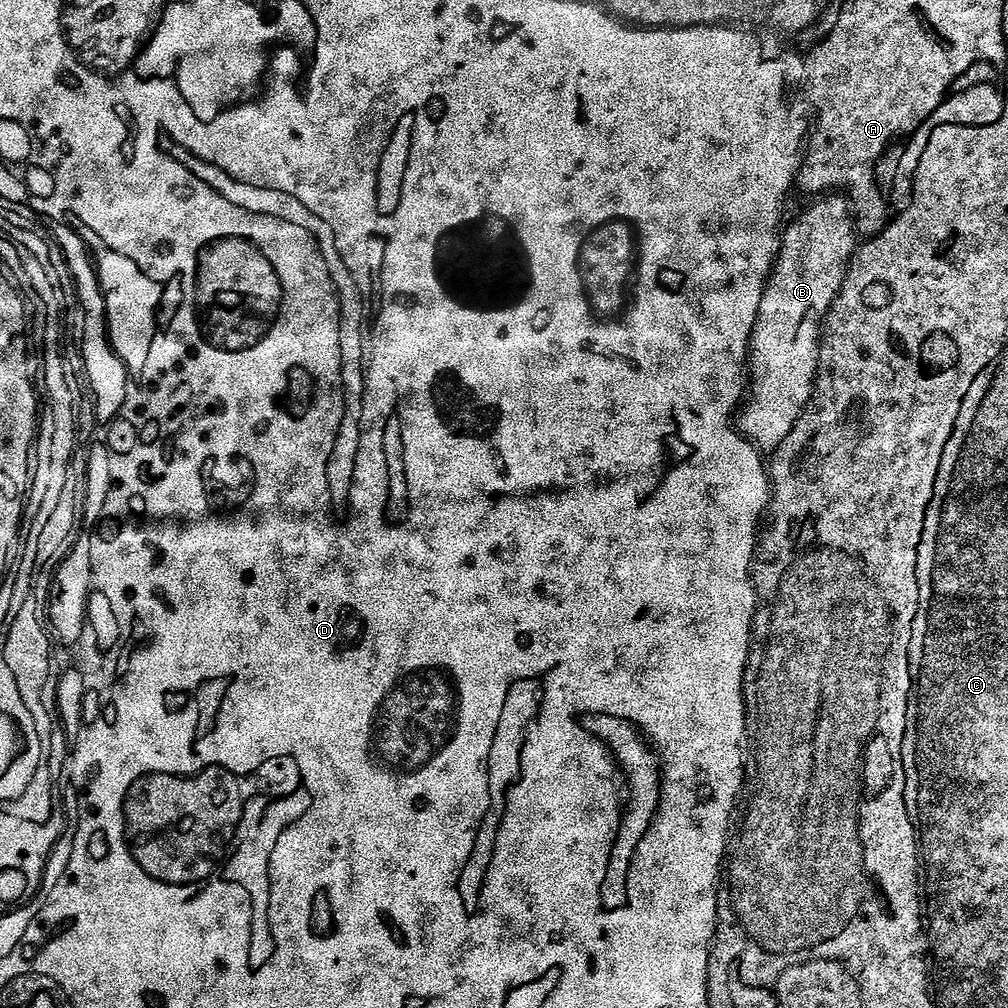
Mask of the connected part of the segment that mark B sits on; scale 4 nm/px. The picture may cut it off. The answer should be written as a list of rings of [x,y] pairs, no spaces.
[[[828,194],[817,200],[820,201],[810,205],[789,228],[787,225],[783,229],[780,254],[764,288],[762,306],[758,306],[750,353],[750,398],[745,399],[739,409],[738,427],[764,454],[771,454],[778,446],[782,446],[790,430],[794,430],[801,412],[812,401],[816,371],[820,365],[822,325],[840,293],[844,274],[858,247],[858,229],[847,195]]]

